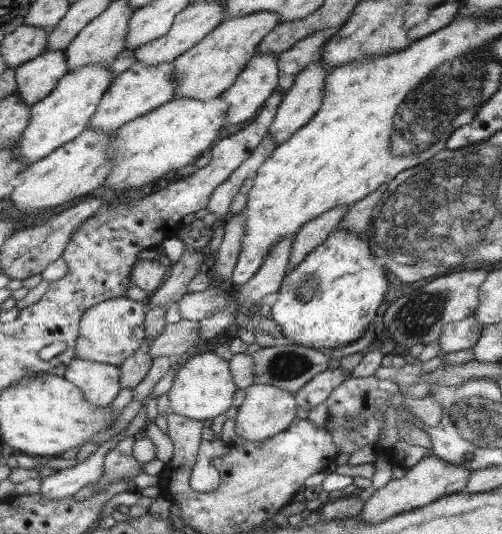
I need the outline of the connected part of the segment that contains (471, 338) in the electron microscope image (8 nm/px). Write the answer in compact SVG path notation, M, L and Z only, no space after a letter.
M475 314L457 322L446 324L438 338L443 354L473 348L481 336L483 326Z

